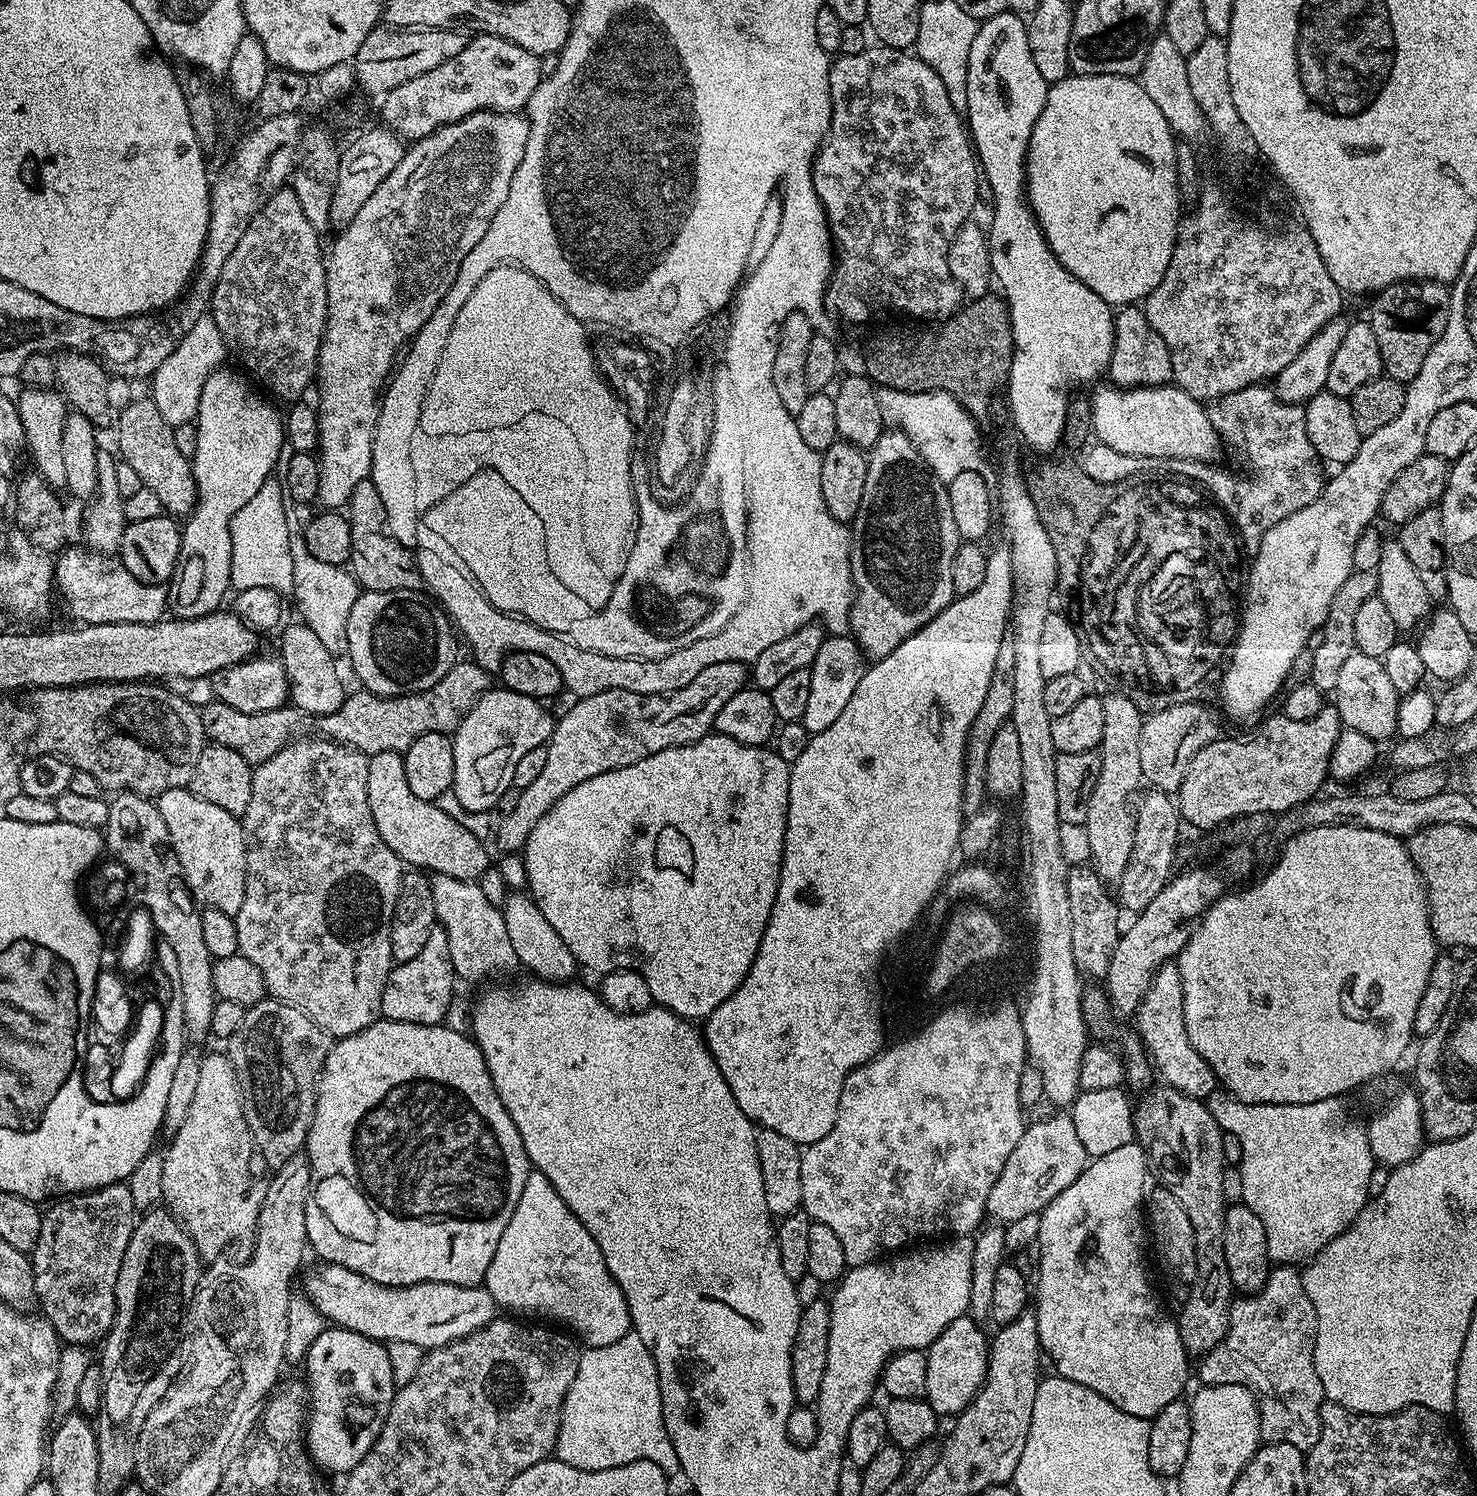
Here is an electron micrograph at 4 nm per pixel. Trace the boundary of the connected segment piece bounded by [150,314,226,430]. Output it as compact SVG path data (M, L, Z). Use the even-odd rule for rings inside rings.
M205 314L198 318L198 322L194 322L194 326L190 326L190 330L178 342L174 354L170 354L170 358L166 358L166 362L162 362L162 366L158 366L158 370L150 377L150 399L158 414L162 414L173 430L195 421L202 398L202 386L206 378L210 378L210 374L225 363L224 356L226 345L222 334L211 315Z

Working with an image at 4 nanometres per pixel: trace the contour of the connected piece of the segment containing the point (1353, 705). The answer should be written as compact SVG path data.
M1357 651L1352 652L1338 674L1334 699L1336 699L1334 707L1340 714L1340 723L1344 728L1358 730L1358 734L1366 734L1366 738L1377 742L1383 742L1390 739L1392 735L1394 737L1397 735L1402 697L1390 683L1383 659L1370 658L1370 654Z

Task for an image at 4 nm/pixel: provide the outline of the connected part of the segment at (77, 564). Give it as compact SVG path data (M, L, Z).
M72 546L65 547L54 560L54 588L57 593L60 591L60 596L64 599L65 610L76 619L73 621L87 626L89 624L155 624L157 620L165 619L166 605L168 603L168 588L165 587L165 585L142 582L138 578L134 578L134 574L130 574L130 570L126 570L119 559L108 557L103 553L95 553L84 546L79 547L80 548L72 548Z

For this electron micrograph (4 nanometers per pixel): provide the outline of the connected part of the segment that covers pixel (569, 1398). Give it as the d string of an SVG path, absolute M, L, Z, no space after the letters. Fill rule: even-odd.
M627 1332L622 1338L618 1338L618 1342L610 1342L610 1346L585 1347L581 1351L578 1374L574 1374L574 1382L570 1382L560 1411L560 1429L554 1456L570 1466L578 1466L578 1470L610 1470L614 1466L649 1460L670 1478L680 1472L678 1454L674 1454L674 1446L666 1434L662 1418L656 1363L652 1352L646 1350L646 1342L642 1342L636 1332Z

